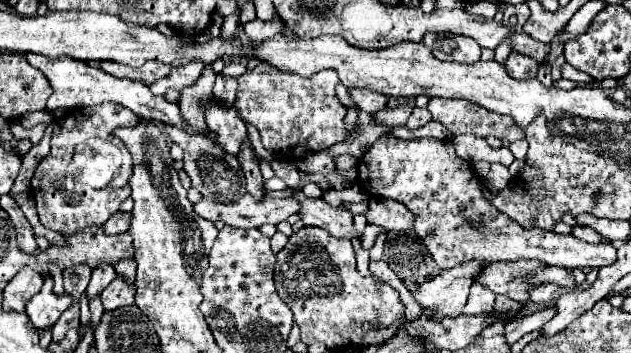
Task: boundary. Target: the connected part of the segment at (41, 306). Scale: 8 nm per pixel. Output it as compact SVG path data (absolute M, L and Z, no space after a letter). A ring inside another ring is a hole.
M47 277L43 289L27 303L27 315L35 329L49 329L71 303L73 299L67 293L61 297L53 293L53 279Z

